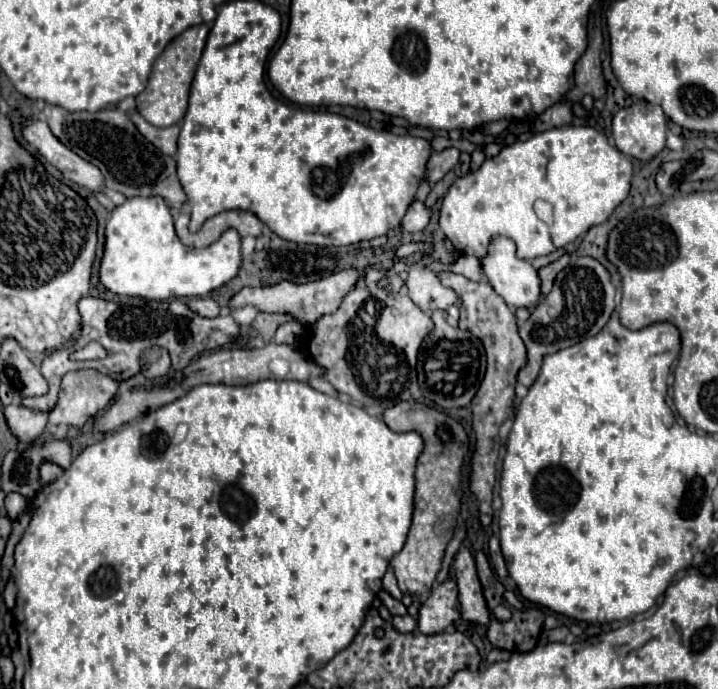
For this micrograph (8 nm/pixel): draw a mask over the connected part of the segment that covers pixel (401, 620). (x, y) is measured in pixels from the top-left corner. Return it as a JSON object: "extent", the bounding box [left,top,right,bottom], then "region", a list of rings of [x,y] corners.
{"extent":[391,614,417,632],"region":[[[405,614],[405,616],[393,616],[393,622],[391,624],[393,624],[393,628],[397,632],[413,632],[417,628],[415,618],[411,618],[409,614]]]}

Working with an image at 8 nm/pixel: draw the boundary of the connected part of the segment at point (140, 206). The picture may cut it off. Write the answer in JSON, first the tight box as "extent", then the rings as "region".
{"extent":[99,196,241,300],"region":[[[135,196],[127,198],[121,206],[115,206],[111,218],[107,220],[105,250],[99,266],[99,280],[109,292],[117,296],[139,296],[147,300],[171,300],[181,296],[195,298],[229,282],[239,272],[239,266],[241,266],[241,238],[237,230],[229,228],[227,232],[221,234],[217,242],[213,242],[207,248],[201,250],[185,248],[175,234],[171,212],[165,200],[161,196],[147,196],[147,198]]]}

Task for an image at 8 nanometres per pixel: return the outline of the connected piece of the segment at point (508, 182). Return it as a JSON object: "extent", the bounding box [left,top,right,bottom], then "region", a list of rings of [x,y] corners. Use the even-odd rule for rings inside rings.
{"extent":[439,125,633,260],"region":[[[563,125],[533,135],[529,140],[504,147],[497,156],[483,162],[475,172],[457,178],[441,204],[439,226],[445,236],[461,254],[485,256],[485,248],[495,234],[505,234],[513,238],[517,246],[517,256],[531,260],[537,256],[547,256],[557,248],[563,248],[583,236],[591,226],[601,224],[611,216],[611,212],[627,198],[631,188],[633,164],[631,158],[609,144],[605,134],[589,125]],[[543,198],[553,206],[553,229],[535,214],[533,204]]]}

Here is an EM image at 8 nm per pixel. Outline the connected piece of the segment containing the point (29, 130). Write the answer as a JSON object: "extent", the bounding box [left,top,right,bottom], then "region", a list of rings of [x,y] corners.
{"extent":[21,118,103,192],"region":[[[29,118],[29,120],[23,122],[21,134],[67,180],[71,180],[71,182],[75,182],[79,186],[85,186],[85,188],[89,188],[93,192],[103,190],[103,176],[101,176],[99,168],[95,168],[91,162],[87,162],[81,156],[77,156],[75,152],[71,152],[67,146],[63,146],[53,136],[47,122]]]}

